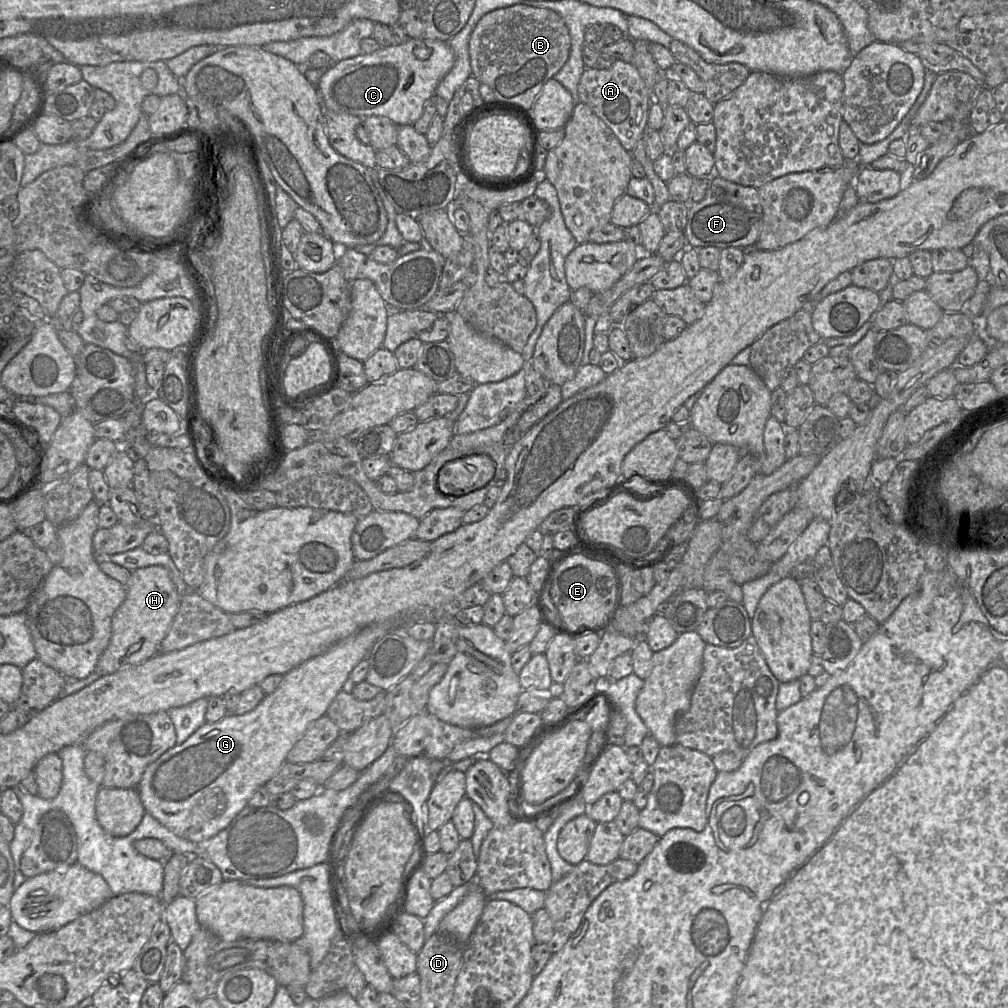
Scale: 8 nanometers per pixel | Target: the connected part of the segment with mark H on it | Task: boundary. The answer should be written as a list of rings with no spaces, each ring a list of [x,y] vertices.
[[[147,566],[131,571],[125,585],[126,598],[112,618],[110,642],[98,659],[96,671],[101,676],[136,666],[153,657],[176,616],[181,597],[166,568]]]

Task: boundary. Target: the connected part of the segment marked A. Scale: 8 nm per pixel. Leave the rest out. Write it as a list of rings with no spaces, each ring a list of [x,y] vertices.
[[[614,61],[608,69],[586,68],[581,76],[579,99],[613,131],[623,148],[632,152],[648,127],[651,91],[631,62]]]

